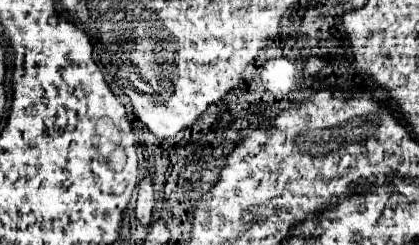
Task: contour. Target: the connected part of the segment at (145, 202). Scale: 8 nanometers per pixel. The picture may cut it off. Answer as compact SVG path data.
M142 179L138 185L138 201L136 201L136 219L148 227L152 223L154 213L154 189L152 179Z

